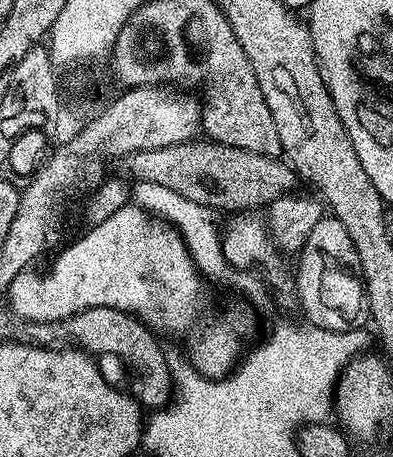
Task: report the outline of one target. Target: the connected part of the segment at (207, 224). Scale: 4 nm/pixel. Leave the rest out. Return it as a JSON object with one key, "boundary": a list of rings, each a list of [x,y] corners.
{"boundary":[[[140,181],[134,186],[133,201],[140,209],[147,210],[148,213],[164,220],[168,225],[174,225],[183,237],[183,242],[187,244],[187,249],[191,253],[191,258],[195,261],[195,266],[204,278],[215,281],[223,281],[229,274],[227,255],[225,252],[225,241],[221,236],[221,229],[215,226],[212,210],[205,205],[193,203],[193,199],[185,199],[177,195],[177,191],[169,191],[169,187],[161,187],[157,183]]]}

